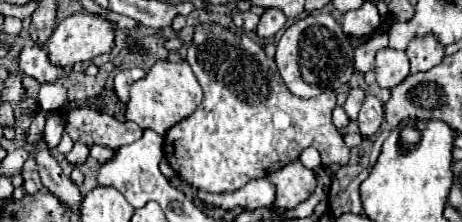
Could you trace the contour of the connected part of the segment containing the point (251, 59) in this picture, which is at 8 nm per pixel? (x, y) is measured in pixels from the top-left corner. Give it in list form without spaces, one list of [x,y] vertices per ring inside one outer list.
[[[202,24],[194,32],[194,40],[188,46],[186,62],[198,78],[204,100],[194,114],[180,120],[164,136],[164,158],[174,172],[190,186],[204,192],[234,192],[254,178],[268,176],[290,162],[296,162],[304,148],[312,146],[320,152],[322,164],[344,166],[350,158],[350,148],[344,144],[340,130],[332,124],[332,110],[336,106],[336,94],[332,90],[314,98],[296,98],[278,74],[276,62],[268,58],[258,42],[246,34],[236,34],[220,24]]]

